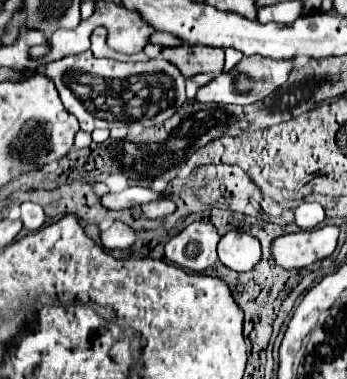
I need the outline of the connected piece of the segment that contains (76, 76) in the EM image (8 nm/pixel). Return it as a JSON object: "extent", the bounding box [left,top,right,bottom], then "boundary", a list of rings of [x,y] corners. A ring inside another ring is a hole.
{"extent":[40,50,186,132],"boundary":[[[86,50],[82,54],[50,62],[40,68],[40,72],[54,80],[64,108],[78,118],[80,128],[86,132],[96,128],[128,126],[132,122],[146,122],[146,126],[156,126],[170,118],[186,100],[186,78],[174,64],[162,58],[124,64],[110,58],[96,58],[90,50]]]}

